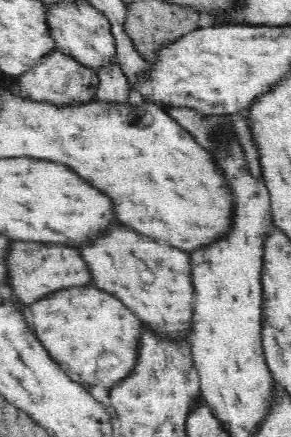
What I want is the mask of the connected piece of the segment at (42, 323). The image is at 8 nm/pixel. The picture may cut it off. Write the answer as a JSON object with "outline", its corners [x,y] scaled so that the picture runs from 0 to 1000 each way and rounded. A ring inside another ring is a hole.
{"outline":[[[234,661],[117,693],[110,707],[117,707],[117,762],[137,771],[179,822],[199,826],[206,835],[227,835],[247,854],[261,854],[254,863],[268,863],[275,876],[378,895],[392,881],[405,881],[467,844],[467,822],[481,817],[481,776],[495,762],[488,739],[447,716],[447,707],[433,707],[405,684],[378,680],[371,670],[351,670],[337,661]],[[357,812],[399,812],[405,831],[351,835],[344,826],[357,822]]]}

